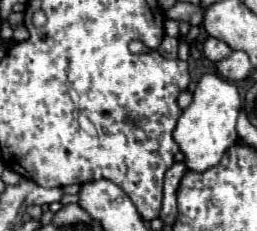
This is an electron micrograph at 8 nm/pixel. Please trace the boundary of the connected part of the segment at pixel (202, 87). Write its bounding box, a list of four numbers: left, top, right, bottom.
[174,74,240,172]

